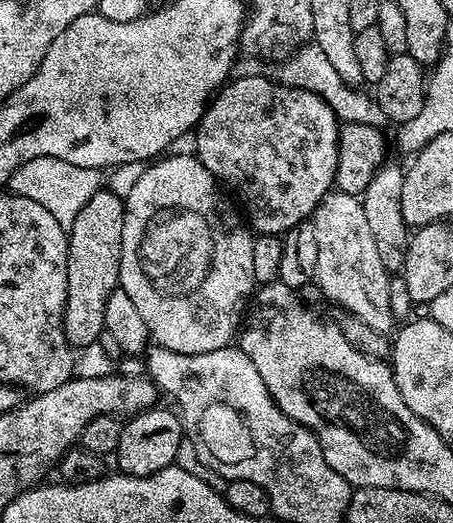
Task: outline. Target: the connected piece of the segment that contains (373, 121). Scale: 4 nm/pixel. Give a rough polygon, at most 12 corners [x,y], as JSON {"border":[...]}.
{"border":[[302,43],[272,79],[306,88],[338,121],[386,127],[370,93],[343,82],[317,44]]}

